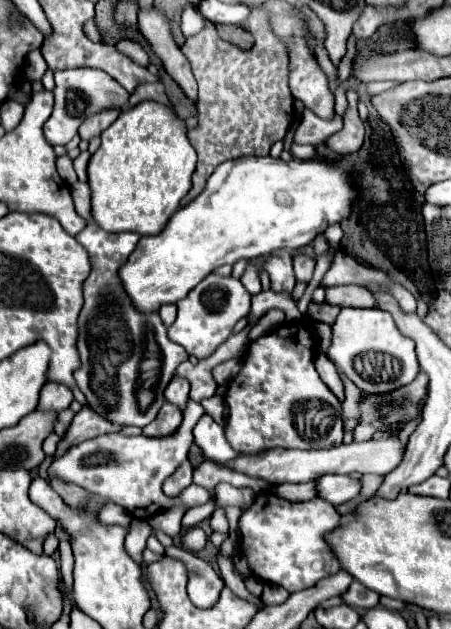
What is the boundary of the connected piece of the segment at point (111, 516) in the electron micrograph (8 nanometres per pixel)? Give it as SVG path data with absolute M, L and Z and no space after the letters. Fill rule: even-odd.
M112 502L104 504L98 516L100 516L100 520L104 524L122 524L124 528L130 526L130 520L132 520L132 516L130 516L130 512L126 508L122 508L118 504L112 504Z

